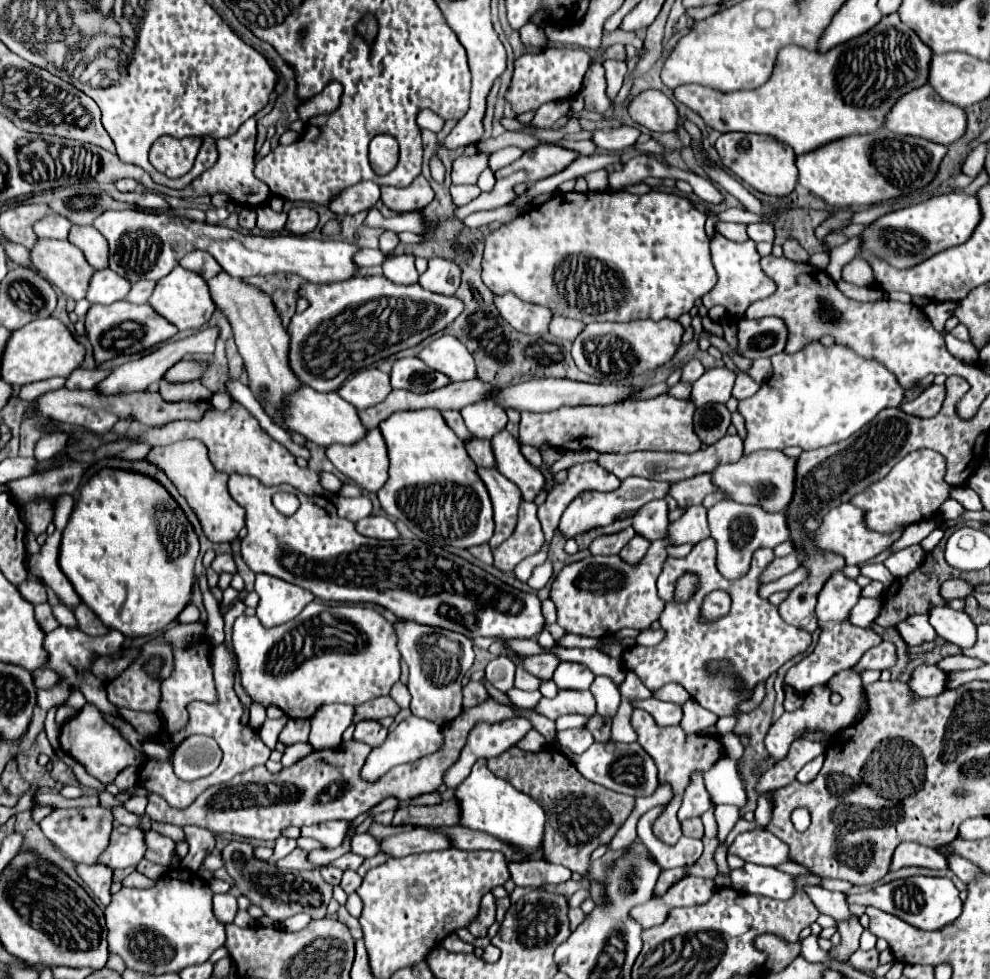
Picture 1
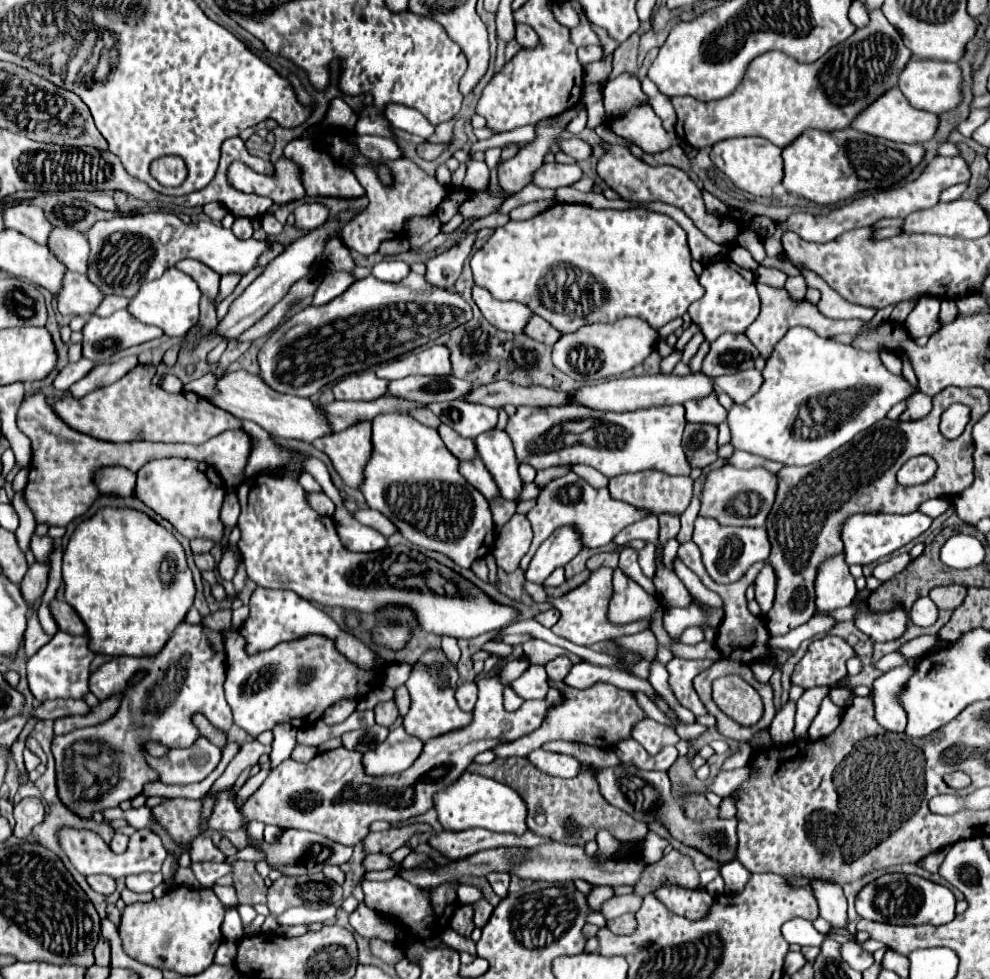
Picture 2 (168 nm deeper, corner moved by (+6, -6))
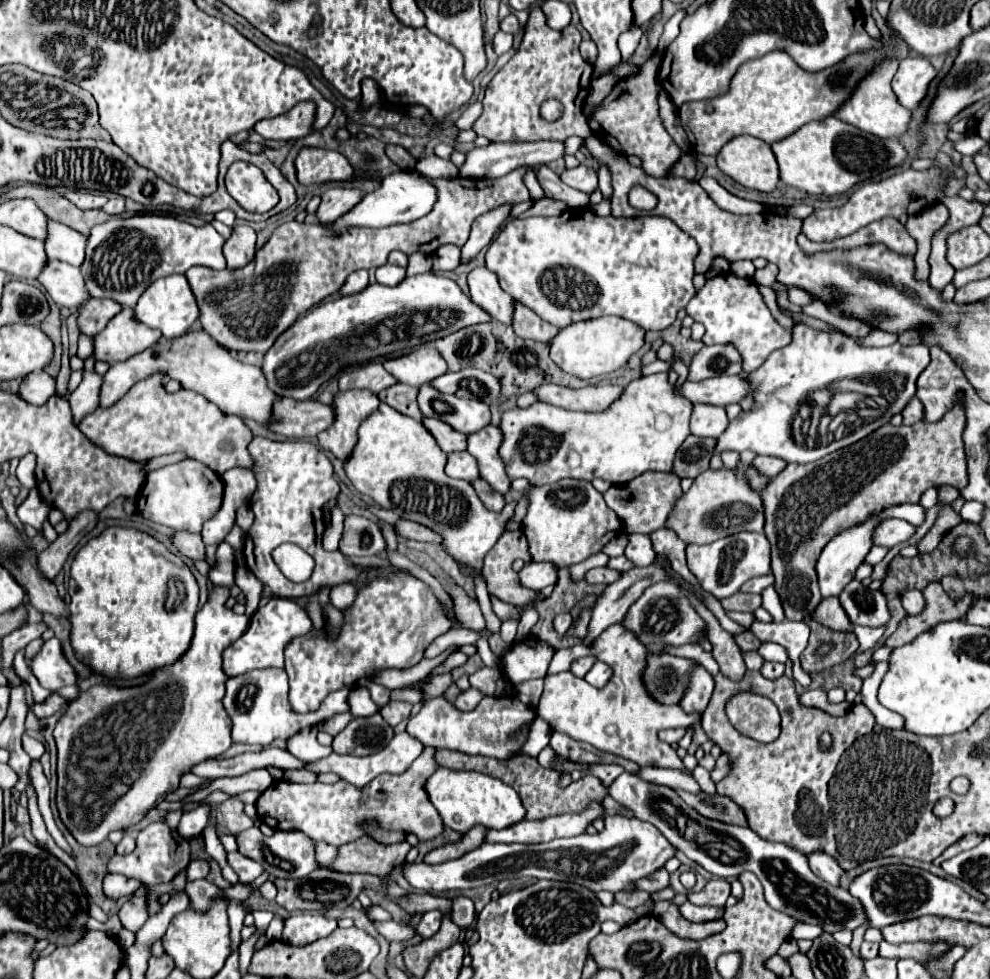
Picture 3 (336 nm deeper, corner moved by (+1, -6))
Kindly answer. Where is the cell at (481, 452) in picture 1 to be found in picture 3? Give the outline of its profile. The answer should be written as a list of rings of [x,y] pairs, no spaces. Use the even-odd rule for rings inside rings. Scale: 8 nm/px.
[[[423,417],[421,421],[425,425],[425,429],[435,437],[437,445],[445,451],[445,453],[451,453],[451,451],[465,451],[465,435],[455,431],[451,425],[439,421],[439,419],[429,419],[429,417]]]

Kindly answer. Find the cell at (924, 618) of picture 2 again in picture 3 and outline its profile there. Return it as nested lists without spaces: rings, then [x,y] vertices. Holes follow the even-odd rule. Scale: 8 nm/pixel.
[[[907,589],[905,593],[899,595],[901,597],[901,605],[907,613],[921,613],[921,609],[925,607],[925,599],[921,597],[919,589]]]

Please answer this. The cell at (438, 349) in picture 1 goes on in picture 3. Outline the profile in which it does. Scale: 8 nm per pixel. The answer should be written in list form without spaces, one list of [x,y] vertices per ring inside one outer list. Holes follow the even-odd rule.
[[[421,345],[415,347],[411,353],[383,361],[385,369],[399,381],[413,387],[421,387],[447,371],[447,363],[437,353],[435,347]]]

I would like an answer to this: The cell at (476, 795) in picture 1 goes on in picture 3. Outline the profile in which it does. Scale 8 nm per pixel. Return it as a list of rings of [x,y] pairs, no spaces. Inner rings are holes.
[[[439,767],[425,783],[429,801],[439,811],[443,823],[453,831],[467,833],[473,825],[485,825],[489,829],[505,829],[519,823],[525,817],[525,807],[517,791],[513,791],[503,781],[477,771],[453,771]]]

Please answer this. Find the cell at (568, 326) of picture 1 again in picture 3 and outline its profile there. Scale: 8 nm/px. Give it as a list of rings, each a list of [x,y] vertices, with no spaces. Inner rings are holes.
[[[515,301],[513,305],[513,331],[521,339],[533,339],[533,341],[545,341],[549,343],[551,337],[557,335],[557,327],[543,321],[535,311],[525,307],[523,303]]]

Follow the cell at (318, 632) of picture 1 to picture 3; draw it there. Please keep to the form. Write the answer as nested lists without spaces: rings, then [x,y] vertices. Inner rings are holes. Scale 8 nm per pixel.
[[[261,669],[261,671],[253,671],[253,673],[245,673],[241,677],[229,679],[227,691],[223,697],[223,707],[233,723],[233,727],[231,727],[233,743],[249,743],[249,745],[267,747],[277,739],[287,741],[289,737],[299,733],[299,729],[313,727],[325,719],[331,719],[339,713],[349,711],[349,707],[345,707],[349,689],[339,689],[337,693],[331,693],[323,701],[323,705],[317,713],[305,713],[305,715],[289,713],[287,693],[289,693],[289,685],[287,685],[287,677],[285,677],[283,669]]]

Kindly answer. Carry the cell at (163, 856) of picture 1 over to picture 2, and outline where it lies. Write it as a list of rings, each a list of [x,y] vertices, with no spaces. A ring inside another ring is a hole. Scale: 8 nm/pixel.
[[[62,827],[56,833],[56,839],[62,847],[62,851],[68,855],[70,863],[82,873],[82,875],[110,875],[110,877],[128,877],[128,875],[136,875],[136,873],[156,873],[160,871],[164,859],[166,859],[166,849],[162,845],[162,839],[150,831],[150,829],[137,830],[128,843],[128,848],[124,855],[116,855],[112,853],[112,849],[104,843],[104,839],[96,833],[96,831],[88,831],[88,829],[74,829],[74,827]]]

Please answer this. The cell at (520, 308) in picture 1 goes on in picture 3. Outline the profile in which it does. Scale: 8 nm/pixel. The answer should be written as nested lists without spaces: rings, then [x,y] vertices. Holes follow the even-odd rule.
[[[475,267],[467,275],[467,285],[473,303],[483,307],[493,319],[511,325],[513,297],[509,297],[509,293],[499,287],[495,273],[491,273],[487,267]]]

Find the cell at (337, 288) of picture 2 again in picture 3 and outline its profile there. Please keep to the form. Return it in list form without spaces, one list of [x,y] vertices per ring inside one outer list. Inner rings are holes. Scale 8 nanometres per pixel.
[[[365,269],[354,271],[347,277],[343,287],[340,289],[342,295],[358,293],[369,285],[369,274]]]

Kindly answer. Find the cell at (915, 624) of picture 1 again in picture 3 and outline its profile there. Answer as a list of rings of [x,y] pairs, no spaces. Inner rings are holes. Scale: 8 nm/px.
[[[853,579],[839,595],[843,609],[847,611],[853,625],[881,627],[889,621],[889,607],[885,605],[885,595],[881,591],[871,591]]]

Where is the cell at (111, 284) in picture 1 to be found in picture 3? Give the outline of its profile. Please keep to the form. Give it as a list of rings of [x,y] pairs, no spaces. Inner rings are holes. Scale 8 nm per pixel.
[[[47,261],[37,281],[45,287],[59,307],[77,307],[89,299],[79,267],[63,261]]]

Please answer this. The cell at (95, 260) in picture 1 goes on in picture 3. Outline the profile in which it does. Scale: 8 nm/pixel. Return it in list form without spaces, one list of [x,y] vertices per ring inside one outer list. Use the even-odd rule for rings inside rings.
[[[47,221],[47,237],[45,237],[45,253],[49,259],[65,261],[69,265],[81,267],[85,259],[85,243],[87,237],[69,229],[63,223]]]

